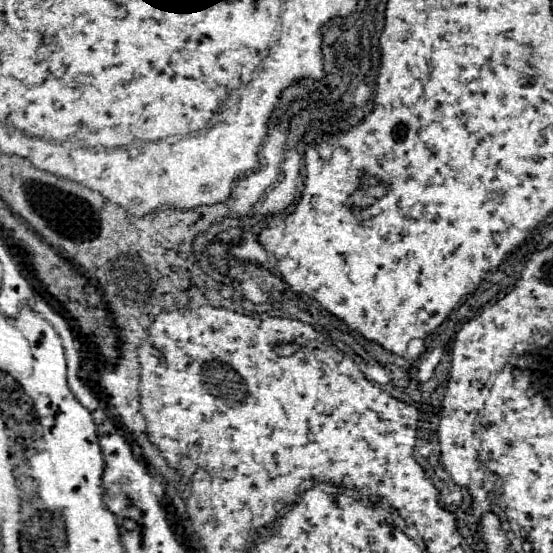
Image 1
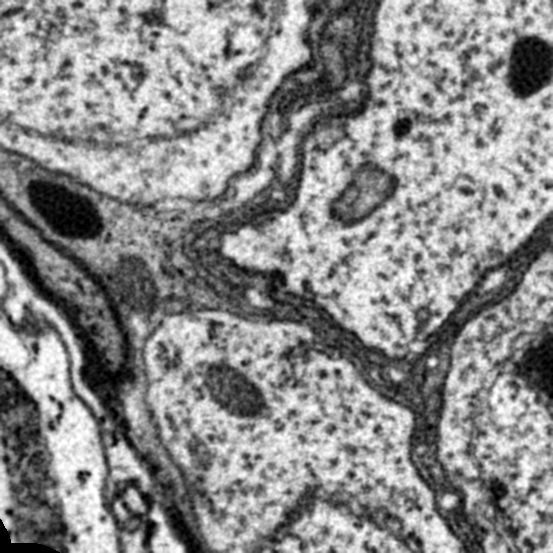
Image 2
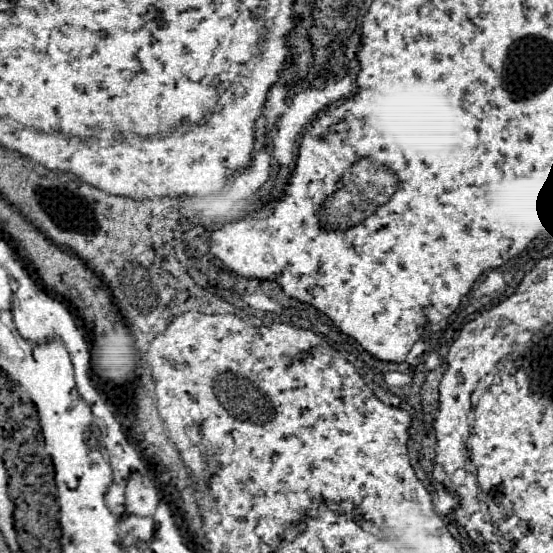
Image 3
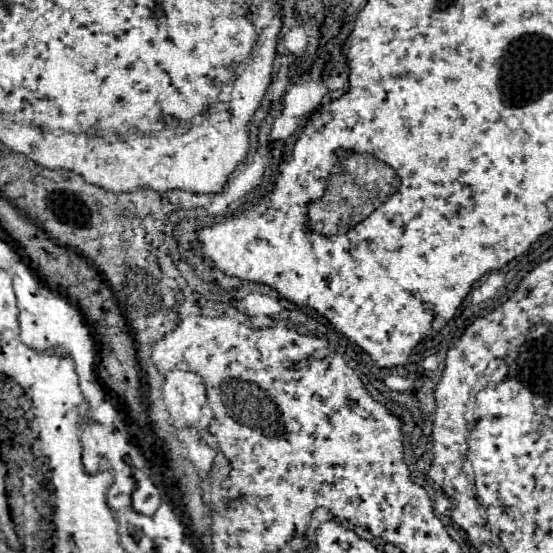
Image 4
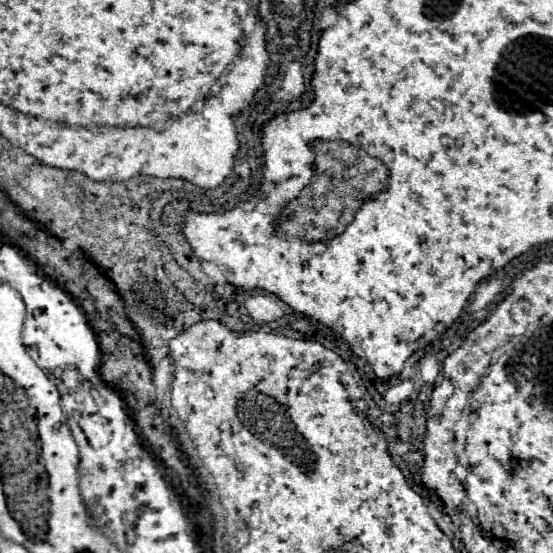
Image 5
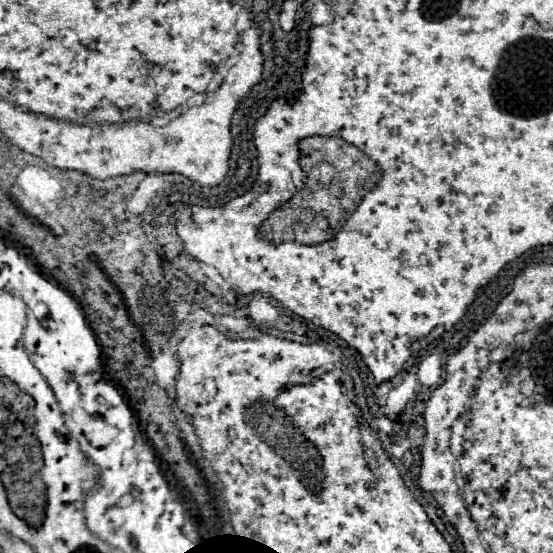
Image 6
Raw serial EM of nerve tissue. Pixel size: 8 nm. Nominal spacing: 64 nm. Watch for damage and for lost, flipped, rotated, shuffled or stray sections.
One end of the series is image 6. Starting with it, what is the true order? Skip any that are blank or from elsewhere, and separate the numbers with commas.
6, 5, 4, 3, 2, 1

